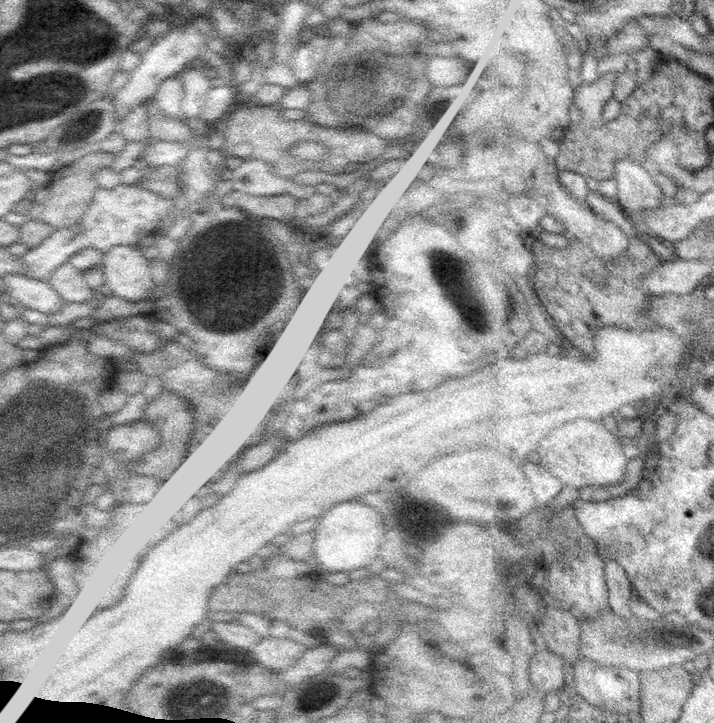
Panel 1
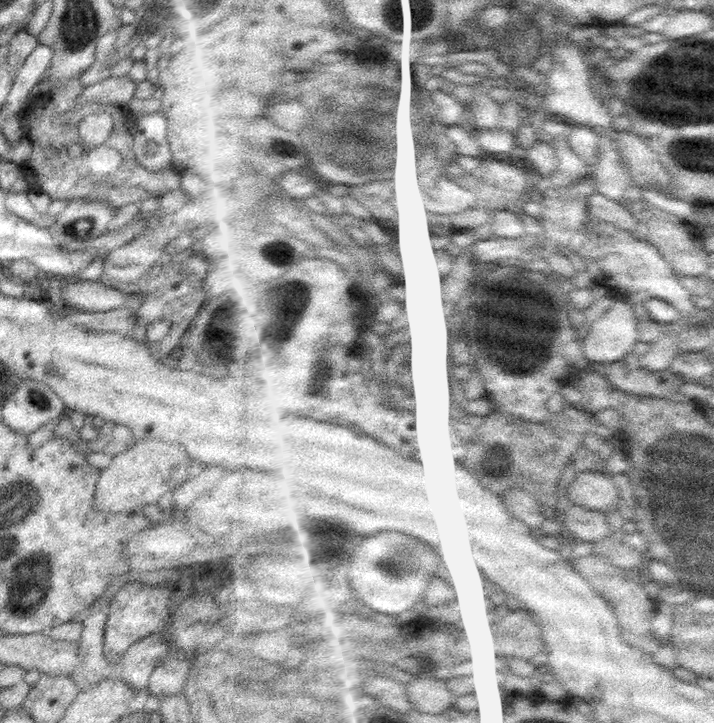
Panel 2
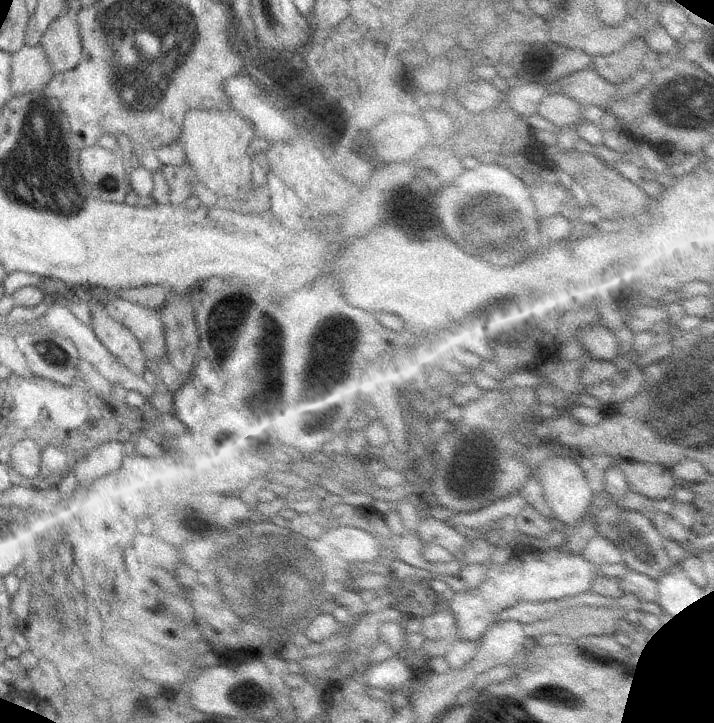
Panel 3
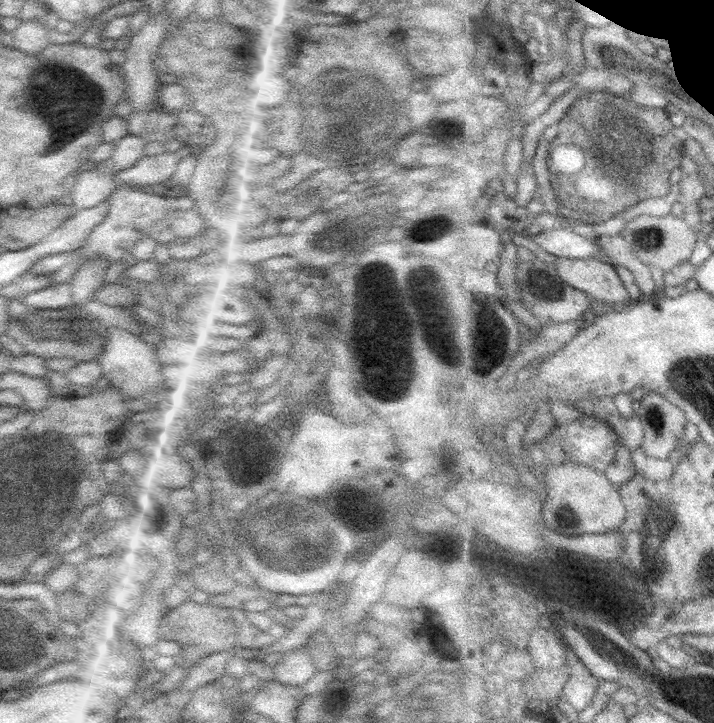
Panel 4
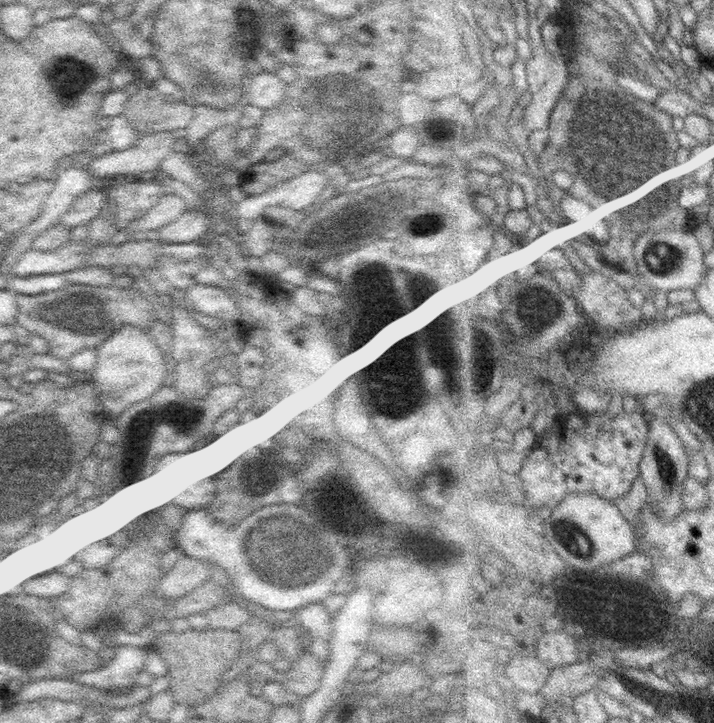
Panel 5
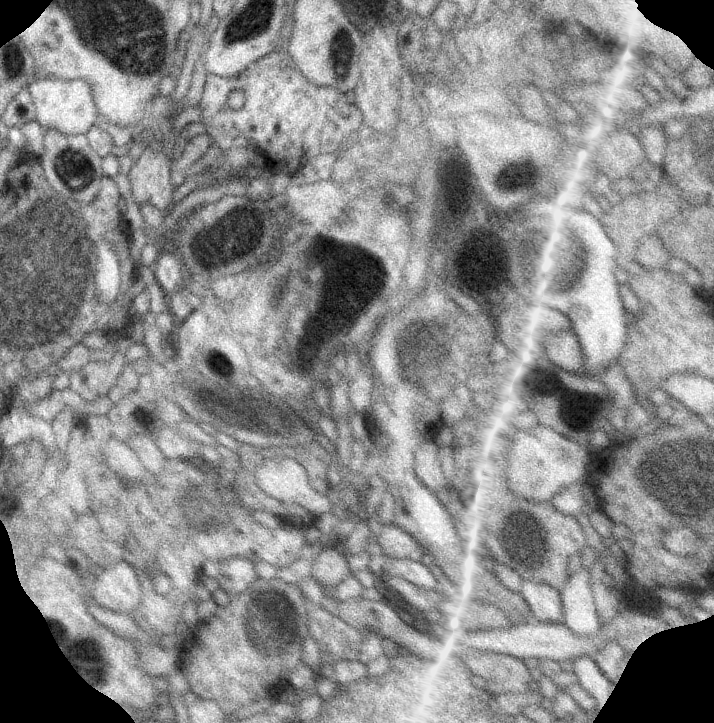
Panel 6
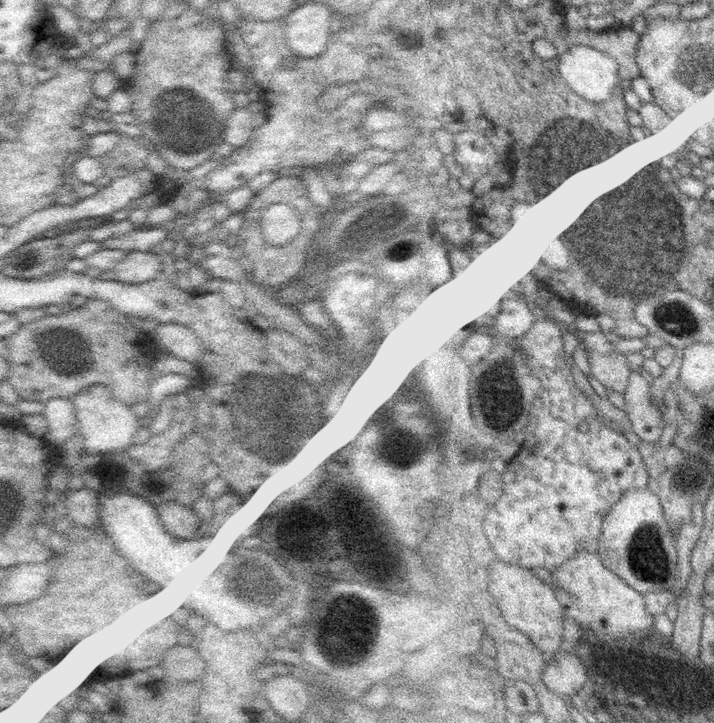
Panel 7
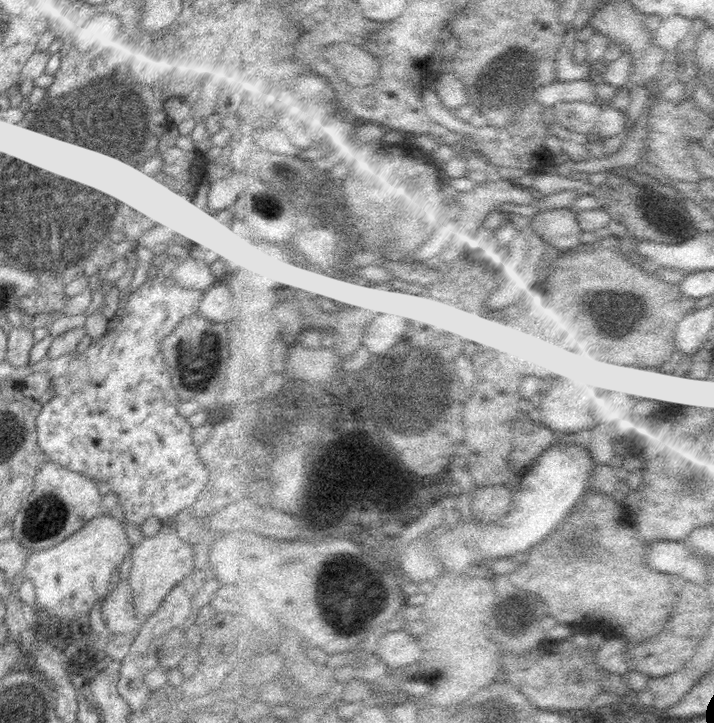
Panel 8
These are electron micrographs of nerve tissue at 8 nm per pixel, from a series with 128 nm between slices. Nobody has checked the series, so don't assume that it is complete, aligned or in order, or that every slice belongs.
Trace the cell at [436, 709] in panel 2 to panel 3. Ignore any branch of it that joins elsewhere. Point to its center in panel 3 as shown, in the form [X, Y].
[557, 109]

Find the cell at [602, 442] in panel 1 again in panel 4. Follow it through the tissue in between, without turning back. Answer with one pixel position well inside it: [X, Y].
[580, 501]

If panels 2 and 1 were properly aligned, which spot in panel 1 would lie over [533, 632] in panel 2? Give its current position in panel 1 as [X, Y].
[210, 589]

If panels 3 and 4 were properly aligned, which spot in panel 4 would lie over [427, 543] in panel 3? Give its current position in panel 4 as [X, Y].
[219, 235]

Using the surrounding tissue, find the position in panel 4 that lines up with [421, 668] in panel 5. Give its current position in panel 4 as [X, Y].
[419, 653]

